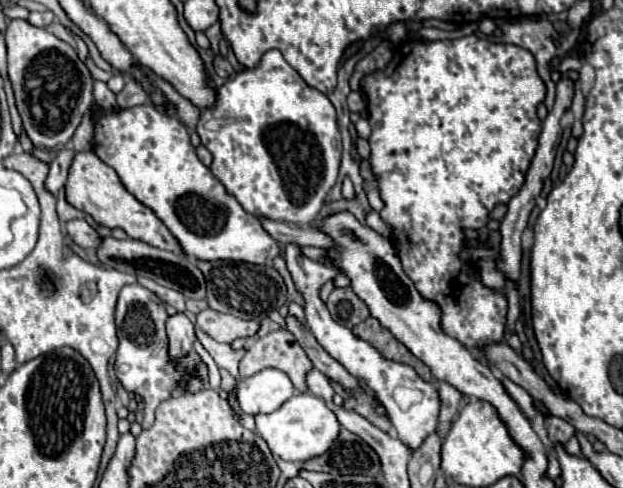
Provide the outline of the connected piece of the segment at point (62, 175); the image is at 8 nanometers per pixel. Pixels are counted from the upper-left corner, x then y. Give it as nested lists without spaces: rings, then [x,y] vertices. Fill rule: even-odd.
[[[64,147],[62,151],[58,151],[56,159],[50,163],[50,173],[48,173],[48,179],[46,179],[46,189],[50,189],[50,193],[58,193],[60,187],[64,187],[66,179],[68,179],[68,169],[74,161],[74,155],[76,155],[76,149],[72,147]]]

